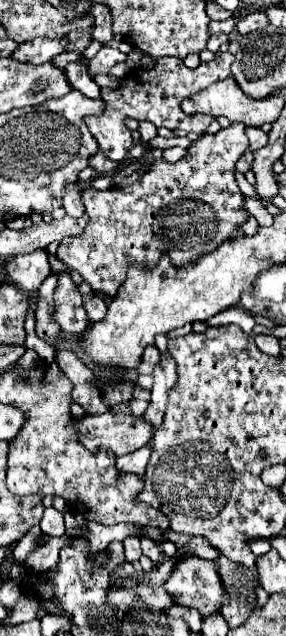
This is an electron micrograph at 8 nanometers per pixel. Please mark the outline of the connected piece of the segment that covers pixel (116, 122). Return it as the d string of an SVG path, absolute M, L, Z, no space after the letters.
M223 52L213 62L201 64L195 70L189 70L181 60L177 58L157 58L153 68L133 68L117 90L113 88L101 88L101 100L105 102L105 110L99 116L85 116L85 124L89 132L95 136L99 148L105 152L107 158L121 162L134 145L131 131L123 126L127 118L135 120L149 120L157 128L169 128L169 130L183 130L183 132L195 132L203 134L205 128L211 124L211 120L205 120L205 116L187 116L181 110L181 100L207 88L213 82L225 80L231 76L229 66L233 64L233 54Z

